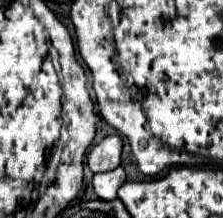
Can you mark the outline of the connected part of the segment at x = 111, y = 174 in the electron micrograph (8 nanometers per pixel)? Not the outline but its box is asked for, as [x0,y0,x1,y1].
[93,166,125,200]

